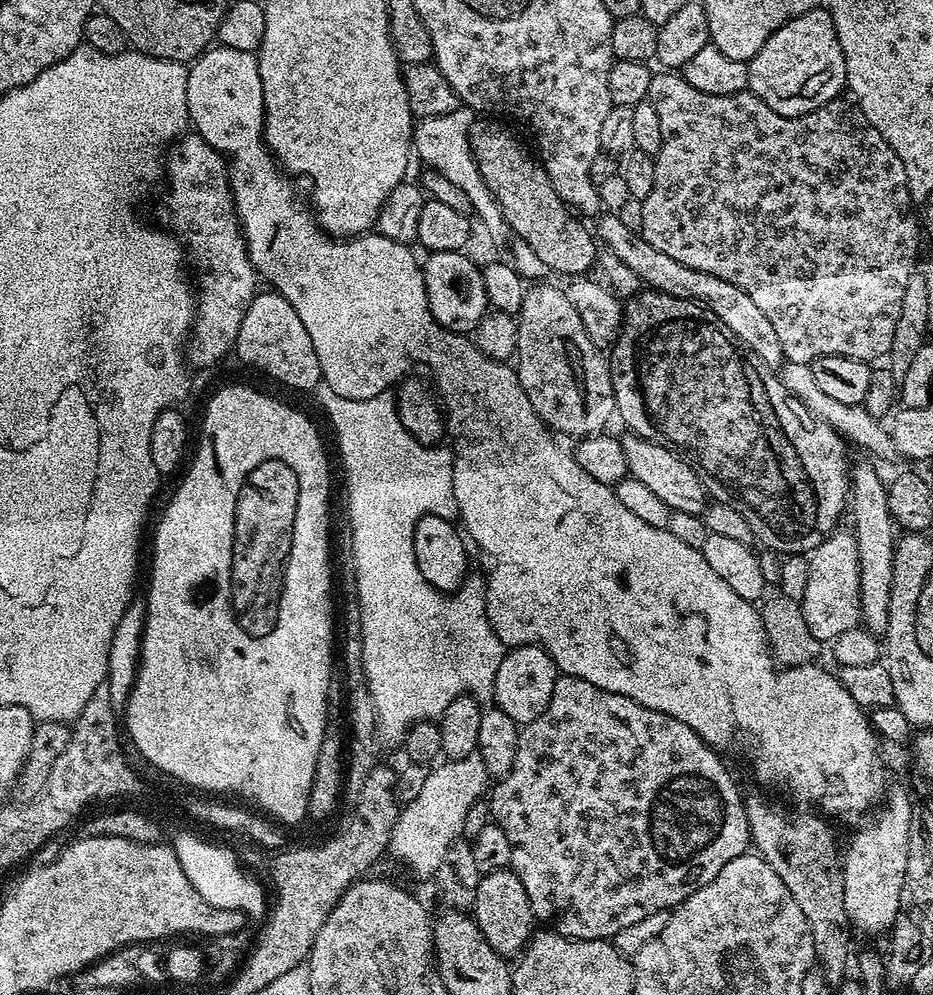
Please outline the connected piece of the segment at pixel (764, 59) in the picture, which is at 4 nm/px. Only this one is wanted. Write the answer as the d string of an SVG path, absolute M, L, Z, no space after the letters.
M817 6L800 16L793 16L778 30L774 30L774 34L770 34L766 42L762 42L762 50L758 50L758 54L754 54L754 58L747 61L747 66L747 91L766 102L770 110L783 116L804 116L808 112L818 110L826 102L837 99L846 88L846 62L842 46L834 30L832 16L824 6Z

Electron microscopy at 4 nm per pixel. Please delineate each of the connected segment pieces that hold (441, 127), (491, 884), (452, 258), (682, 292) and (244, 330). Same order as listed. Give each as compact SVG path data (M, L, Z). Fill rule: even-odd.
M461 106L455 108L450 114L442 114L434 118L420 120L415 125L412 142L415 155L421 156L425 160L427 167L431 171L442 174L450 178L450 182L457 184L459 188L470 190L472 202L472 212L475 219L484 223L484 228L488 231L488 236L492 240L504 240L510 236L510 229L504 222L504 215L498 206L498 202L490 194L486 182L482 182L482 174L478 174L478 166L472 157L470 142L468 141L468 131L472 125L474 113L471 108Z
M511 870L485 872L481 875L474 905L474 919L486 942L490 942L492 949L505 958L516 958L523 953L533 939L534 929L538 924L532 913L526 886L522 886L520 879Z
M463 251L428 252L428 261L423 261L422 271L428 309L433 320L450 332L472 334L475 333L482 317L489 311L490 305L481 265L476 265L470 257L464 255L468 254Z
M601 215L599 217L600 225L594 228L595 235L598 237L599 243L603 247L605 244L609 248L605 249L619 263L626 265L631 270L633 277L639 283L641 280L644 286L653 292L661 292L683 300L695 300L697 304L703 304L719 318L720 322L725 324L726 328L731 330L732 335L740 343L746 344L748 349L758 355L769 368L776 370L785 363L784 351L778 342L778 334L774 334L774 326L770 326L766 314L762 314L762 310L758 310L758 305L750 299L750 294L738 290L738 286L734 286L722 278L714 278L714 274L694 270L690 266L678 262L678 258L670 258L670 254L662 254L658 250L654 250L654 246L650 246L650 242L646 242L646 238L639 232L630 230L620 220L619 215L606 215L610 216Z
M275 290L257 291L256 297L252 299L246 310L246 318L242 318L234 352L235 355L240 355L242 363L265 372L270 379L277 380L278 383L285 384L296 392L308 392L311 388L316 390L321 387L320 363L318 354L314 350L314 342L310 342L310 334L306 332L306 326L294 310L294 306L290 306L290 302L286 302L286 298L282 298Z

